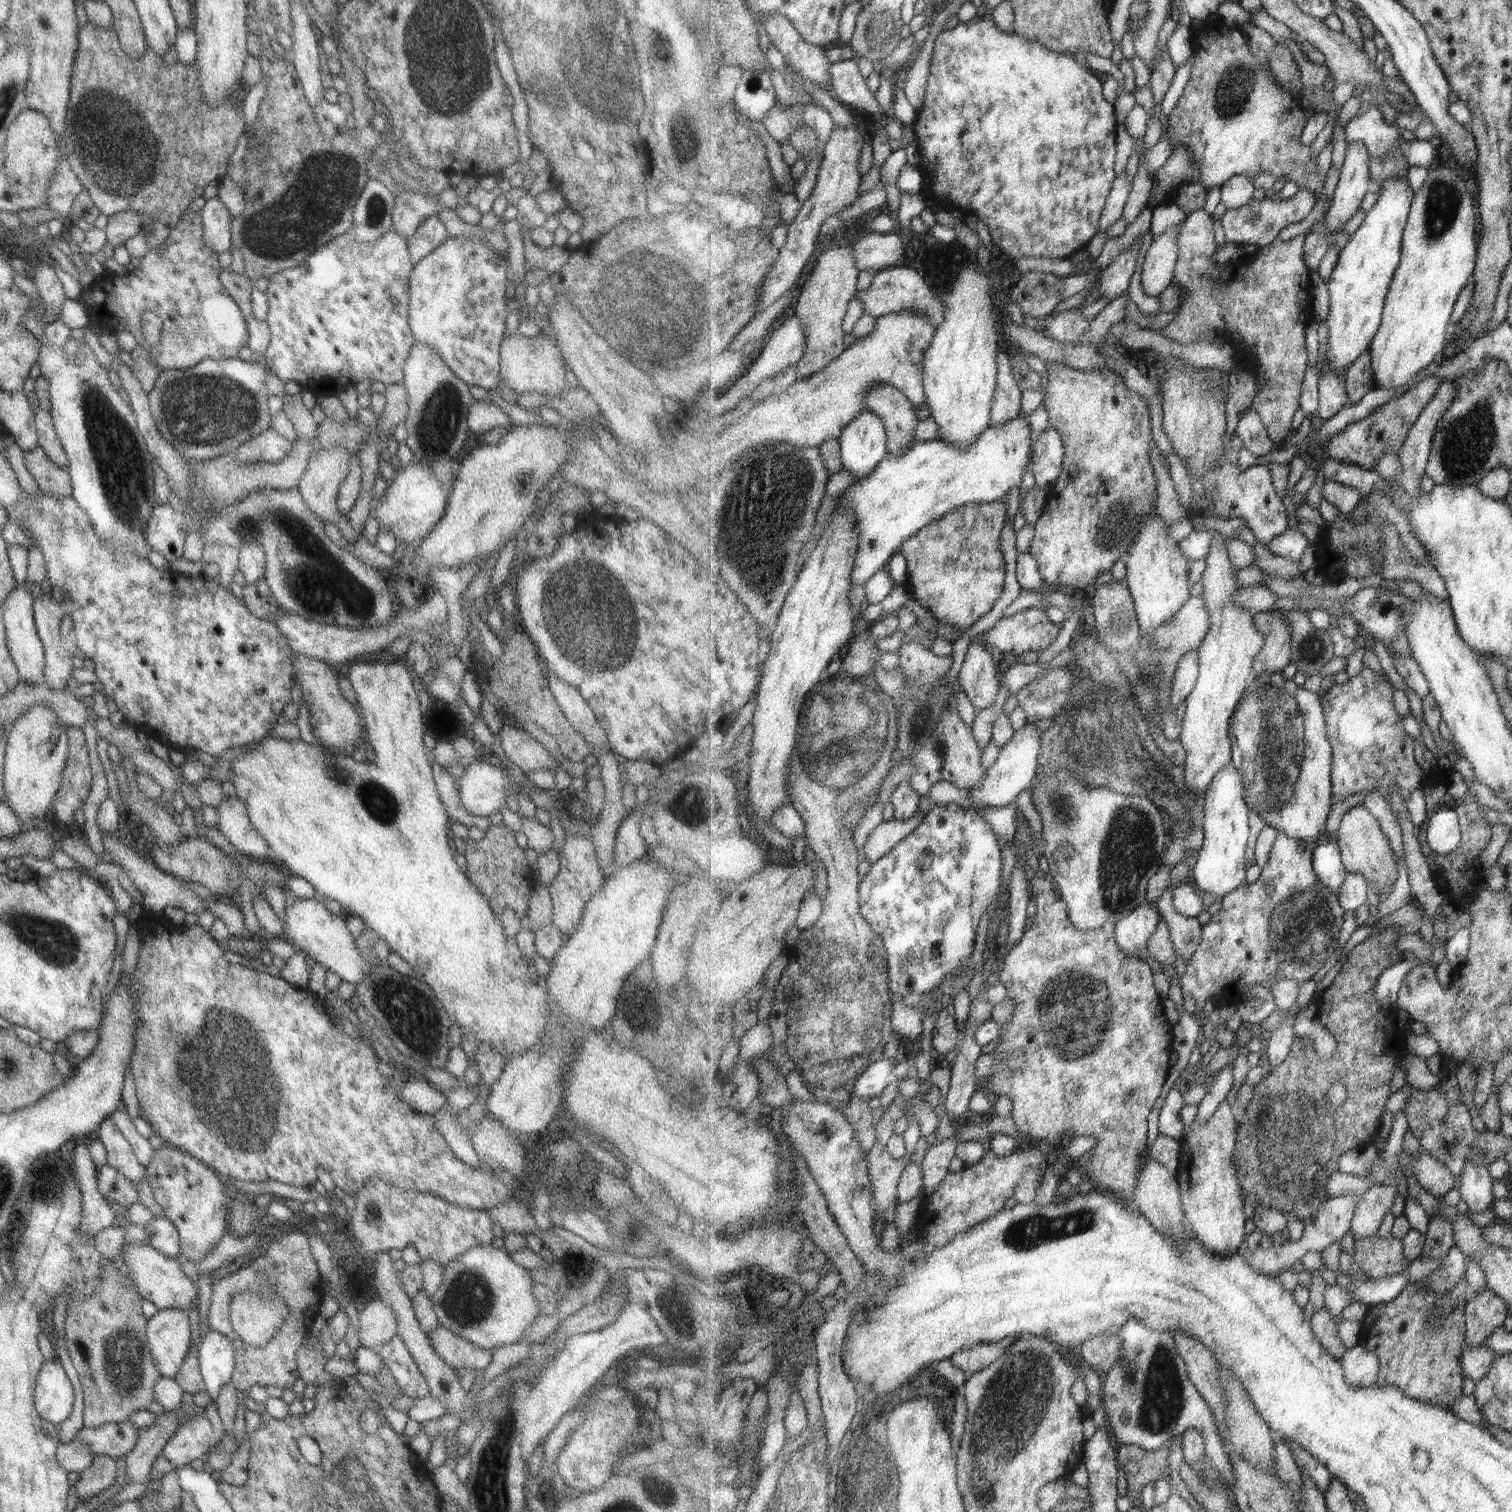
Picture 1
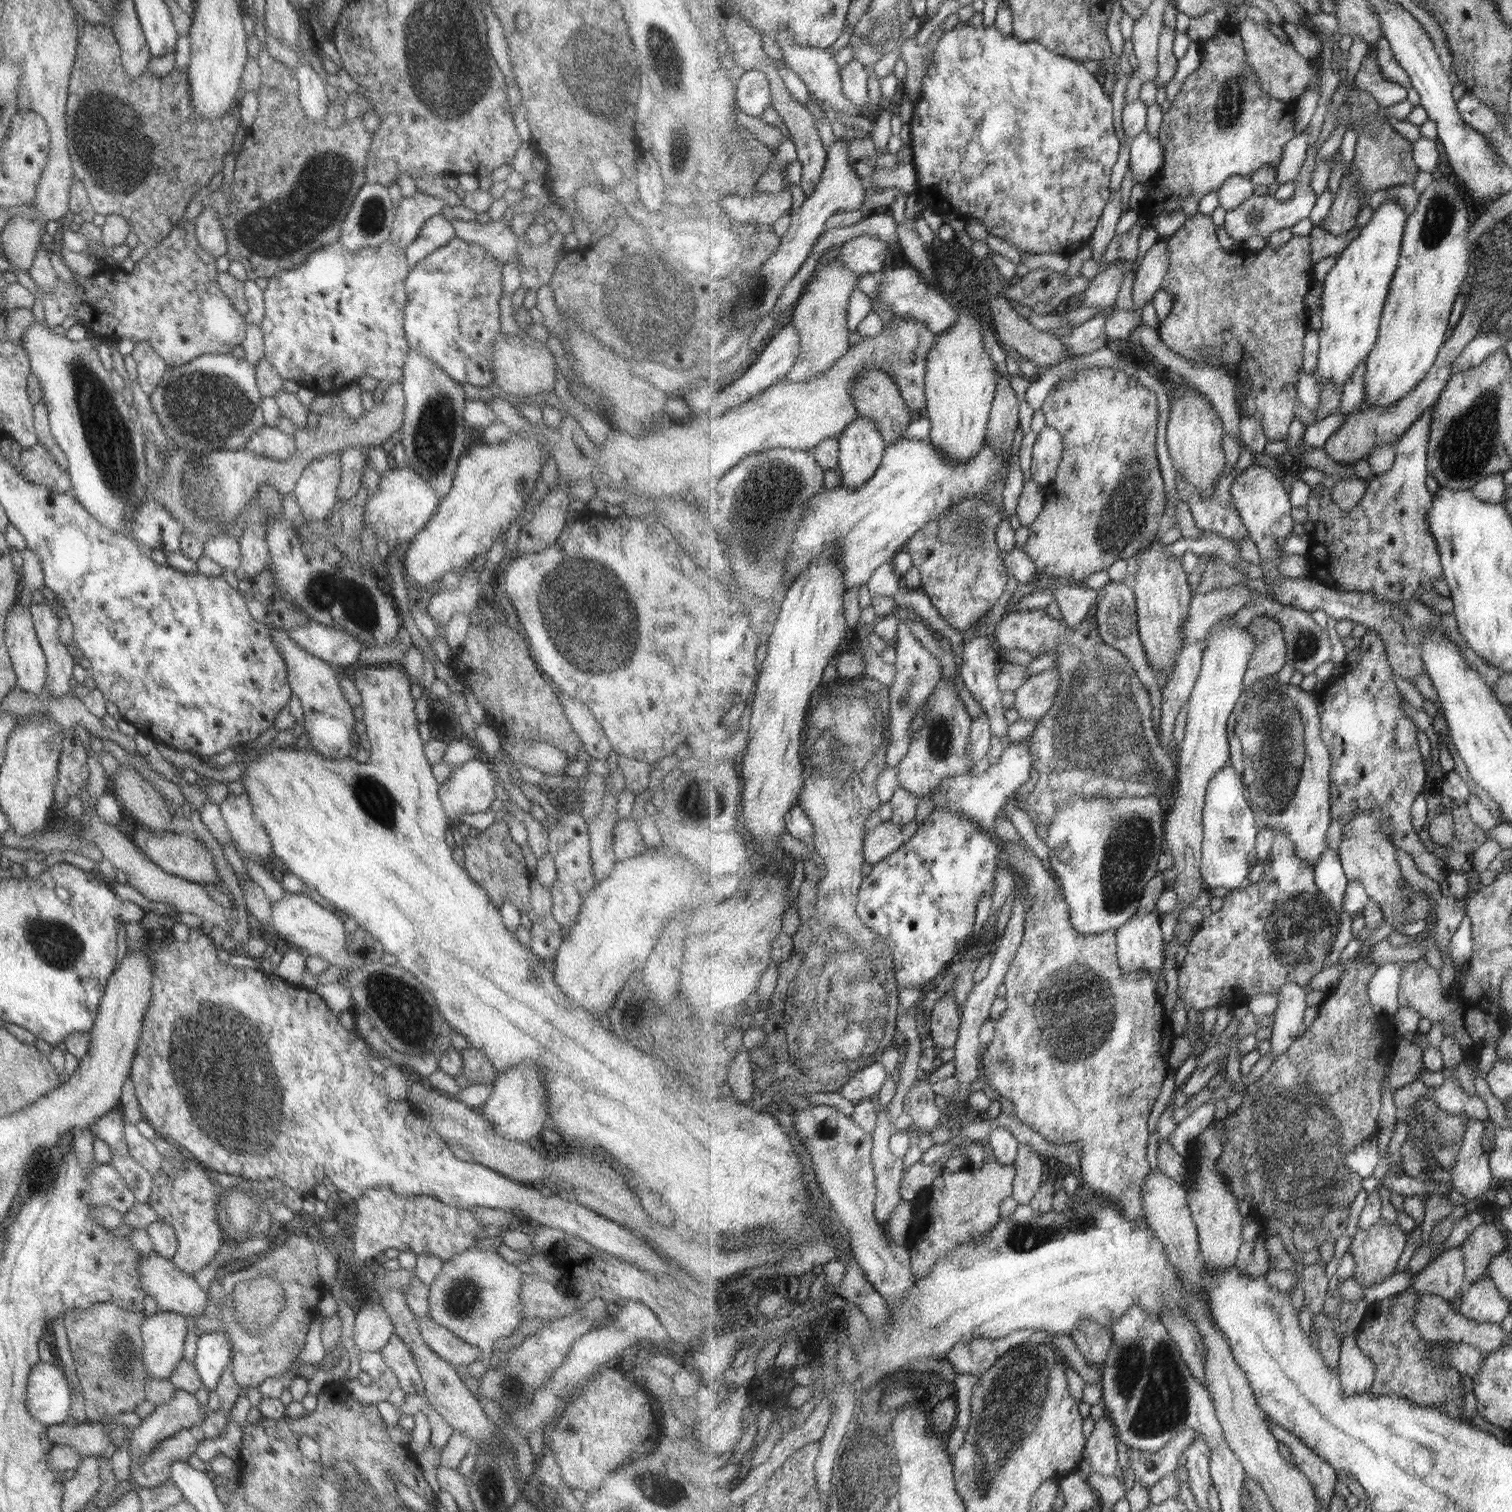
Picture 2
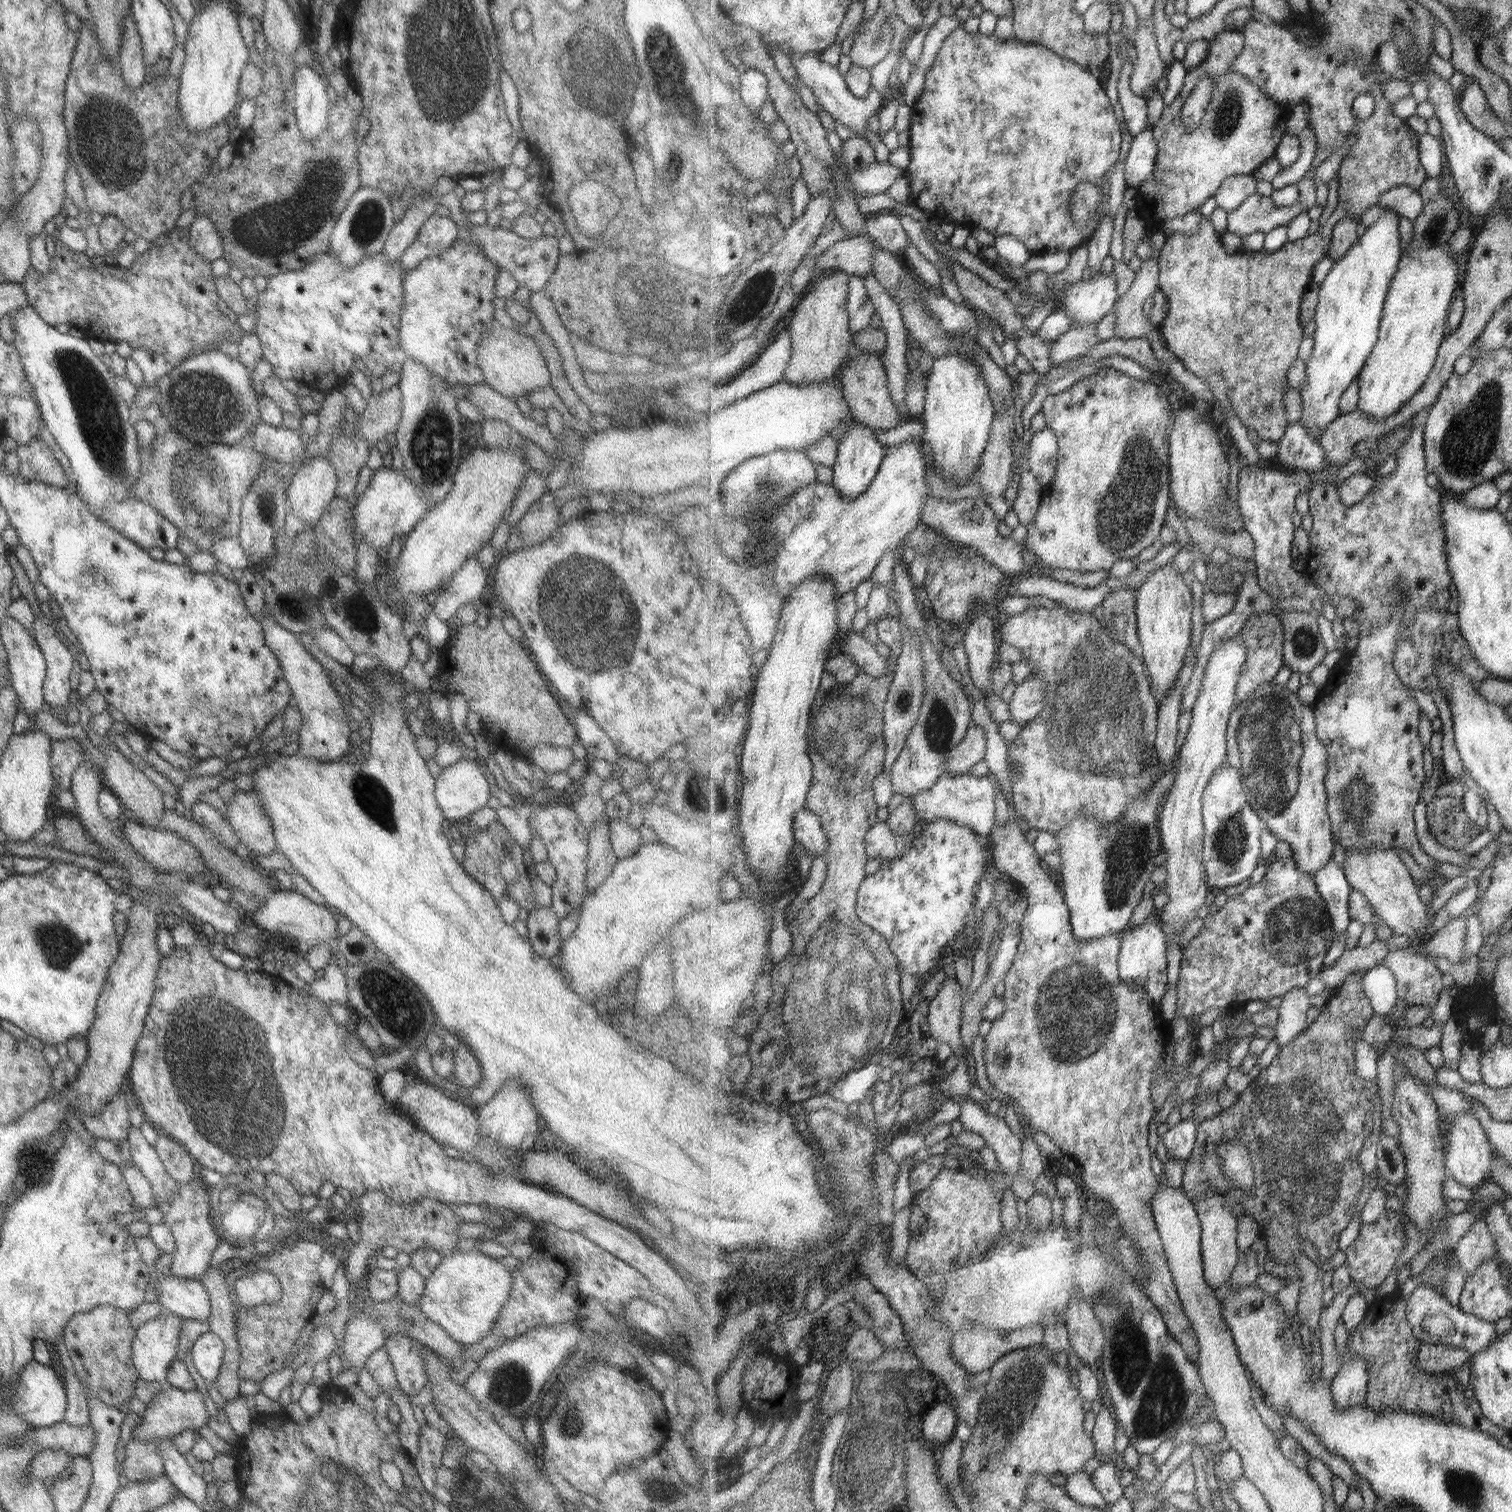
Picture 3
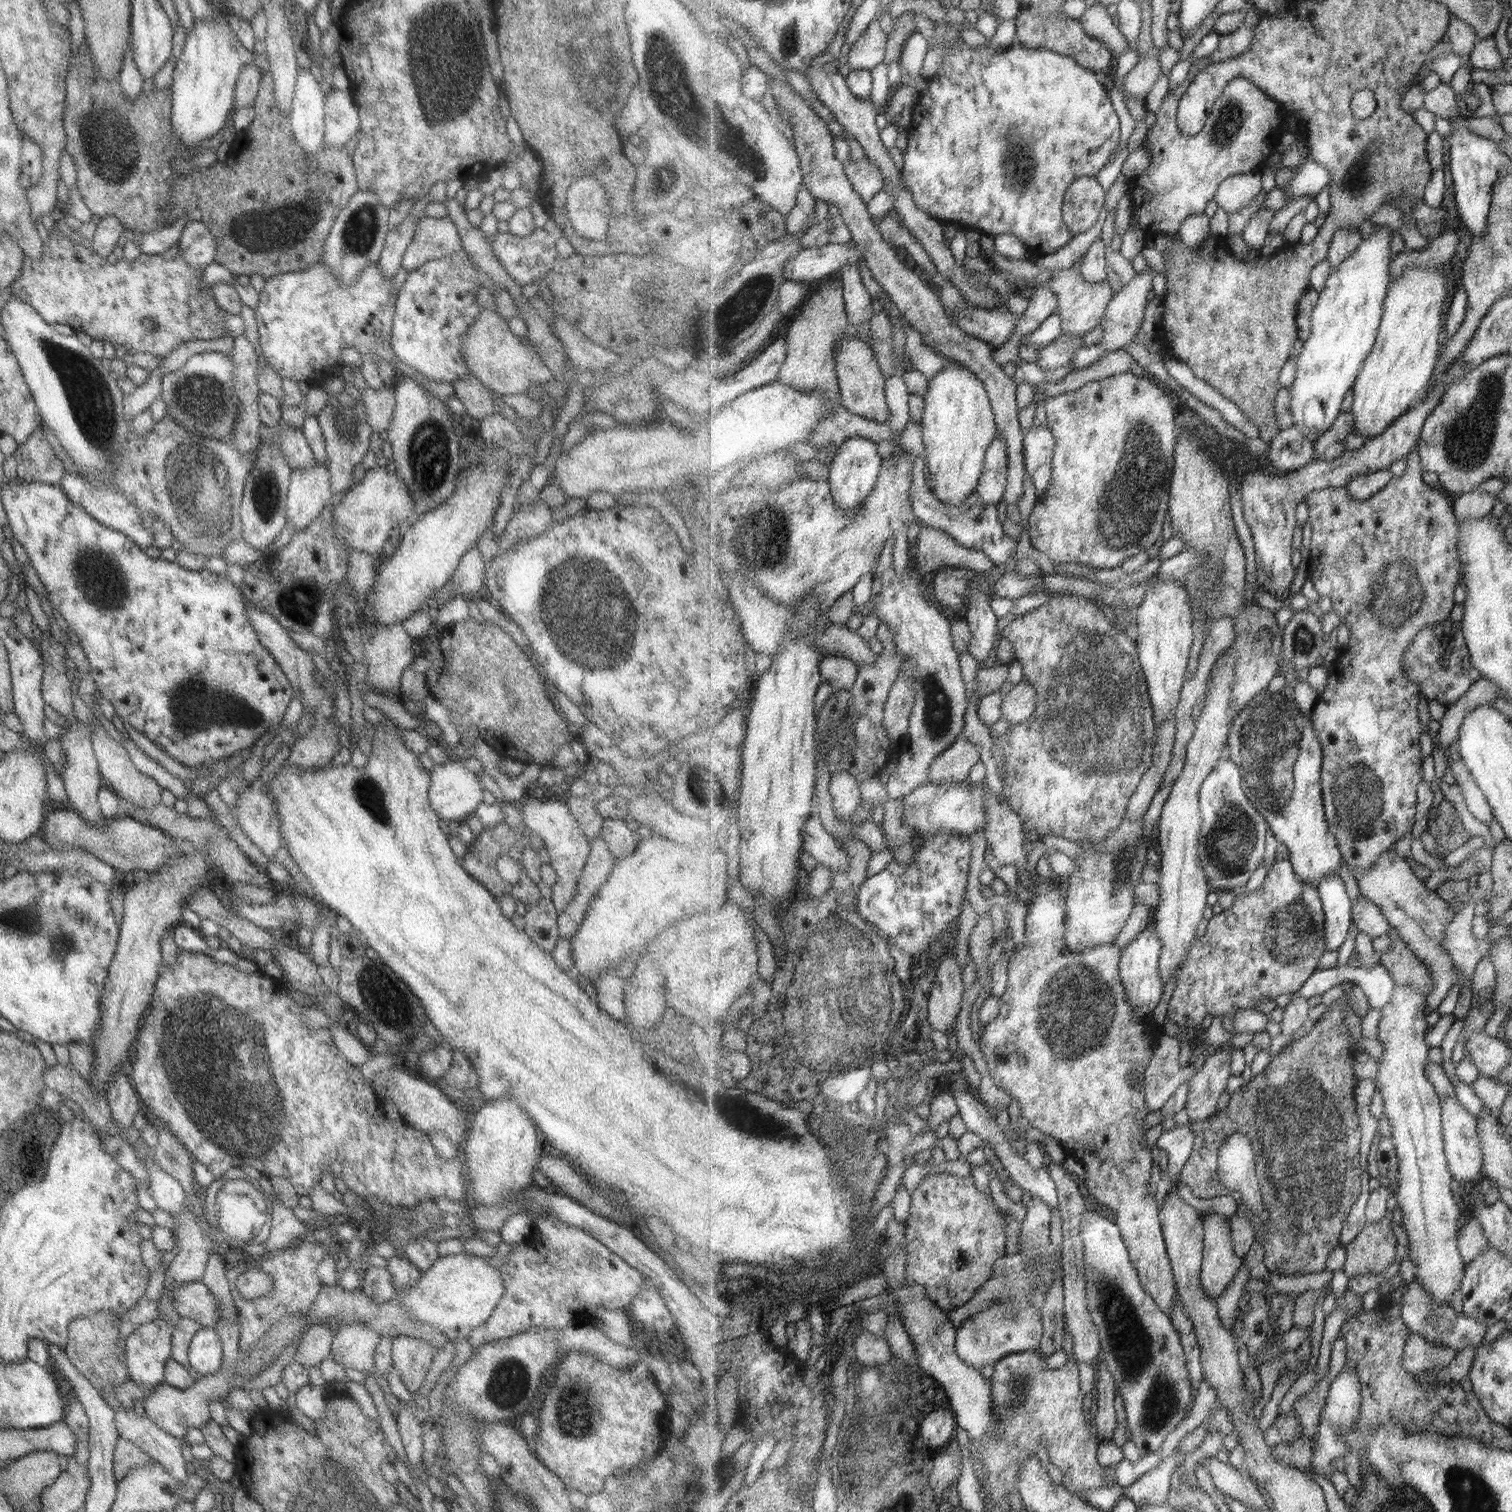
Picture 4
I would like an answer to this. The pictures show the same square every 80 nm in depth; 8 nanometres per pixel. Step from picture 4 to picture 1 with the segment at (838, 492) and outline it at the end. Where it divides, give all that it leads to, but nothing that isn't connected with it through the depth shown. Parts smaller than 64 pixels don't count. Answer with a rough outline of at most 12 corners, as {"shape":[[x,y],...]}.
{"shape":[[867,409],[838,439],[858,480],[890,454],[886,424]]}

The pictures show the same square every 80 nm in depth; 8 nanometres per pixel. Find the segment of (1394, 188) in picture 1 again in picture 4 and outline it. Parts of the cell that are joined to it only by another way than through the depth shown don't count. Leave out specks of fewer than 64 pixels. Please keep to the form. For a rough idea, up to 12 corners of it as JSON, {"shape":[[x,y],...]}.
{"shape":[[1393,229],[1328,275],[1296,357],[1293,426],[1314,441],[1378,342]]}

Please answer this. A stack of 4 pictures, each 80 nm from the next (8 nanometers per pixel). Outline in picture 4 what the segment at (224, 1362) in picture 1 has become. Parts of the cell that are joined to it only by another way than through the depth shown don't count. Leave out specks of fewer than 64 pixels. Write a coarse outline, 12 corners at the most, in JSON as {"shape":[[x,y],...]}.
{"shape":[[212,1328],[195,1330],[187,1362],[197,1374],[221,1367],[222,1347]]}

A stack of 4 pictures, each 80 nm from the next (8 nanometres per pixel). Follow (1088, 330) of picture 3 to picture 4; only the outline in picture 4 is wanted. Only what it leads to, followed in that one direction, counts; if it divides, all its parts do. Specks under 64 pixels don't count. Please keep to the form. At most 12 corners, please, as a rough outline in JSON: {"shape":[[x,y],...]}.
{"shape":[[1061,336],[1040,348],[1039,366],[1057,375],[1083,338]]}

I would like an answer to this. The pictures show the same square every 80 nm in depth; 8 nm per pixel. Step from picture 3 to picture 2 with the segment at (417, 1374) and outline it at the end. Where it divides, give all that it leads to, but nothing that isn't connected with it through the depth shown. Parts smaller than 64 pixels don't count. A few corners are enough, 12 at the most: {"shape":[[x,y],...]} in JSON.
{"shape":[[391,1335],[378,1352],[406,1395],[422,1396],[411,1352]]}

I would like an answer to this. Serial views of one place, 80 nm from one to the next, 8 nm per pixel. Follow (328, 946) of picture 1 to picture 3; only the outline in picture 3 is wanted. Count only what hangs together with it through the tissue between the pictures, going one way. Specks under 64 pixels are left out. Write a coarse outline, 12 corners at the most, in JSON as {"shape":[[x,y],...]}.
{"shape":[[273,891],[245,914],[267,936],[308,947],[337,936],[325,906]]}

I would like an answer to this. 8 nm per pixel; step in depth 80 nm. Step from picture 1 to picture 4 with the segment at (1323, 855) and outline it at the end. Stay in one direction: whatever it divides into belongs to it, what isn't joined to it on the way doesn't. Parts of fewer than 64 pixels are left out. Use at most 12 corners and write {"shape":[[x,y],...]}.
{"shape":[[1341,876],[1318,884],[1327,951],[1339,950],[1354,923],[1353,901]]}

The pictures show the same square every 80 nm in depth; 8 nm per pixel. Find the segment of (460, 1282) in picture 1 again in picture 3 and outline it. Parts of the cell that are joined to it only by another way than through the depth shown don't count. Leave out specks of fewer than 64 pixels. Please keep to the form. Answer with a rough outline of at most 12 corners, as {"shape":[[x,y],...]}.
{"shape":[[479,1251],[440,1257],[415,1307],[478,1347],[510,1291]]}

